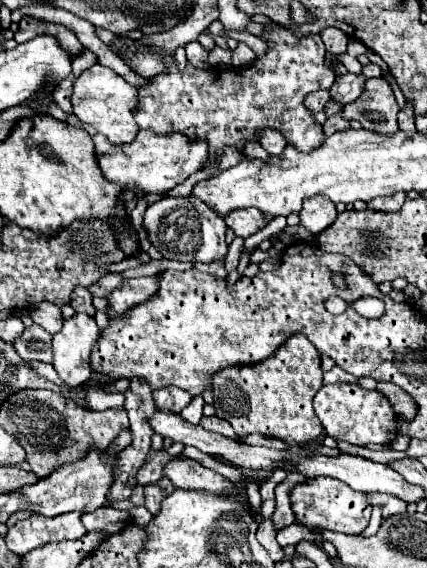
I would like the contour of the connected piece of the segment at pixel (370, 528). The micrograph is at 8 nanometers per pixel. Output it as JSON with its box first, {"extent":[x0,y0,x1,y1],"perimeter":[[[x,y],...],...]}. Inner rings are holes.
{"extent":[360,506,382,537],"perimeter":[[[379,506],[373,507],[370,522],[369,522],[367,528],[360,535],[362,535],[364,537],[369,537],[369,536],[376,534],[376,532],[379,529],[381,519],[382,519],[381,507],[379,507]]]}

